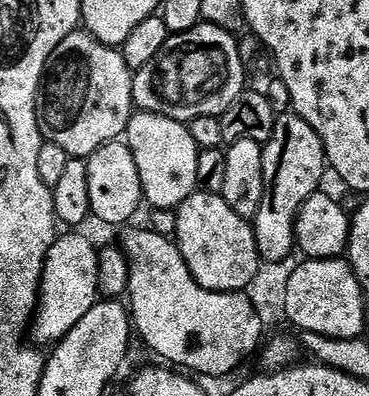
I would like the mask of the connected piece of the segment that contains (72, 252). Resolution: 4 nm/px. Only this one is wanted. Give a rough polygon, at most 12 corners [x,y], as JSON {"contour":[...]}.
{"contour":[[58,236],[31,337],[56,343],[99,300],[98,246]]}

